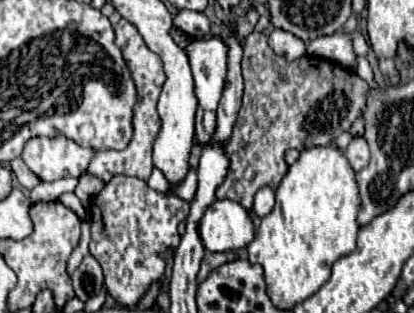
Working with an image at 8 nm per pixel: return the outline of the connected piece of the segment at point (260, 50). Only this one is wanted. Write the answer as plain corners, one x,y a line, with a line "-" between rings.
251,33
243,41
243,79
245,79
245,93
243,93
243,105
239,111
239,117
233,125
233,133
225,143
225,155
229,159
229,171
225,181
217,187
215,197
217,199
231,199
243,205
247,211
253,209
255,193
261,187
279,187
279,181
287,175
287,161
285,151
297,149
313,149
313,147
325,147
331,145
333,139
337,139
343,131
351,127
351,123
359,117
363,109
363,89
367,89
367,83
357,77
357,73
311,55
303,55
301,59
287,61
285,57
279,57
267,43
267,37
263,33

